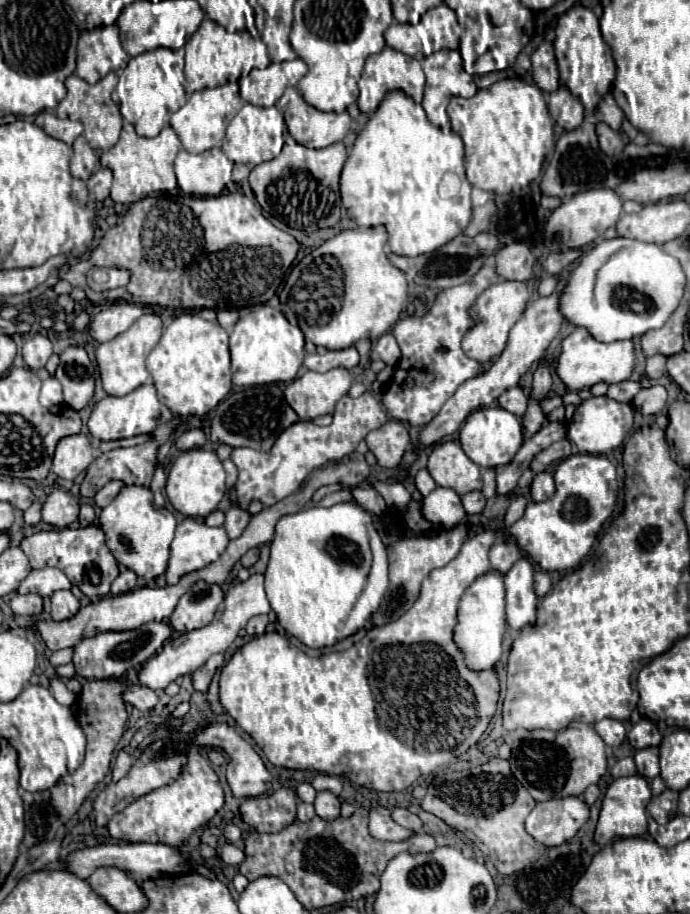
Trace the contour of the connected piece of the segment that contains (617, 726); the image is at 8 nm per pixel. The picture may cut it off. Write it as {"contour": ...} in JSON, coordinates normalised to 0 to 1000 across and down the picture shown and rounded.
{"contour":[[[872,787],[872,789],[867,789],[867,791],[861,793],[861,798],[864,798],[864,802],[875,809],[875,813],[878,813],[881,817],[896,817],[896,815],[901,815],[901,811],[904,811],[904,806],[907,806],[904,793],[901,793],[899,789],[893,789],[893,787]]]}

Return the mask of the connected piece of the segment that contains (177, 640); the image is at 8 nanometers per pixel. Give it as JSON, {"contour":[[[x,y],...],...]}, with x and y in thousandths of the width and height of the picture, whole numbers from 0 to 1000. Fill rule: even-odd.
{"contour":[[[368,629],[359,636],[345,638],[342,642],[336,642],[328,649],[328,653],[322,658],[322,666],[313,668],[310,679],[293,688],[281,688],[281,690],[272,690],[272,693],[264,693],[264,695],[255,695],[252,699],[246,699],[226,719],[220,719],[214,725],[209,725],[209,730],[203,734],[203,745],[223,756],[241,754],[241,749],[255,745],[258,741],[290,732],[310,714],[325,714],[333,708],[333,704],[342,699],[345,690],[351,686],[357,686],[359,677],[365,677],[368,673],[388,673],[388,671],[391,671],[391,660],[383,649],[383,629]]]}

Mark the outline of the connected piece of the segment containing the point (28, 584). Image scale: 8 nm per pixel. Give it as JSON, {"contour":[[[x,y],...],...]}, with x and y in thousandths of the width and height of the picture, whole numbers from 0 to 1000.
{"contour":[[[64,620],[46,623],[41,631],[29,638],[26,649],[55,649],[58,653],[75,653],[75,649],[87,644],[104,644],[99,631],[81,620]]]}

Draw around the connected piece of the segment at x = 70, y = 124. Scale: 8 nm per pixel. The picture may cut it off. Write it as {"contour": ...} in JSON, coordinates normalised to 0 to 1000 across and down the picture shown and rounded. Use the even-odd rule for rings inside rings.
{"contour":[[[61,121],[52,128],[52,137],[61,139],[72,150],[93,154],[96,159],[104,159],[113,148],[119,148],[119,135],[101,132],[101,130],[84,130],[72,121]]]}

